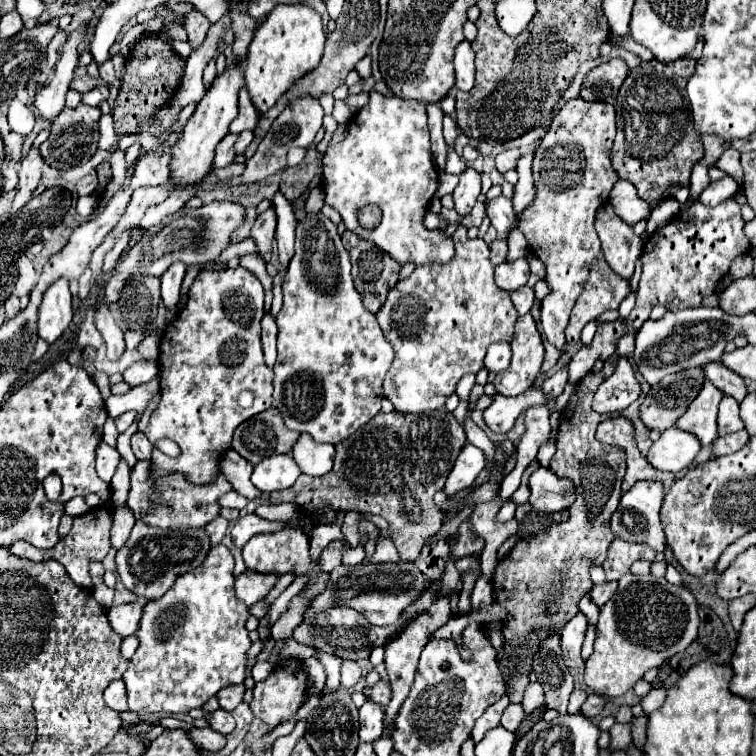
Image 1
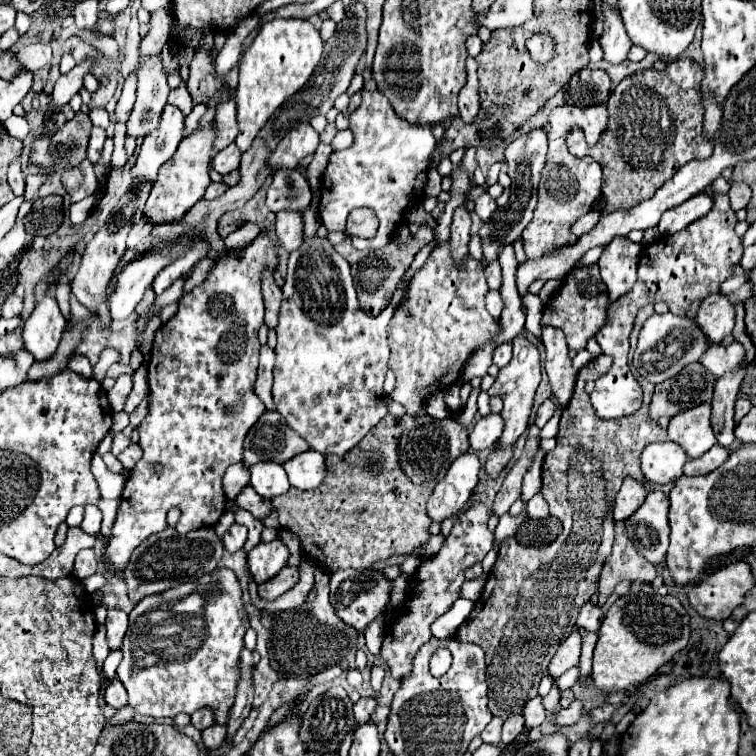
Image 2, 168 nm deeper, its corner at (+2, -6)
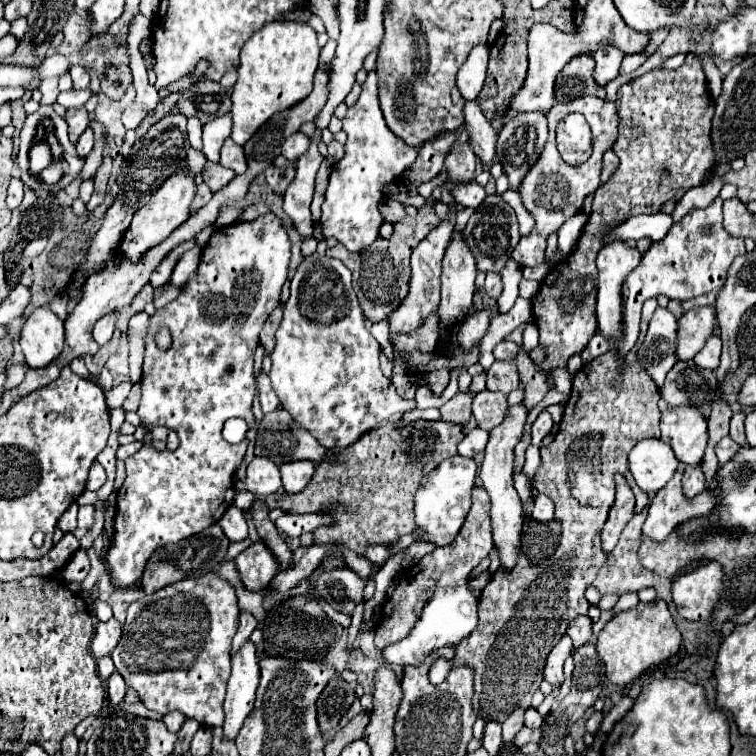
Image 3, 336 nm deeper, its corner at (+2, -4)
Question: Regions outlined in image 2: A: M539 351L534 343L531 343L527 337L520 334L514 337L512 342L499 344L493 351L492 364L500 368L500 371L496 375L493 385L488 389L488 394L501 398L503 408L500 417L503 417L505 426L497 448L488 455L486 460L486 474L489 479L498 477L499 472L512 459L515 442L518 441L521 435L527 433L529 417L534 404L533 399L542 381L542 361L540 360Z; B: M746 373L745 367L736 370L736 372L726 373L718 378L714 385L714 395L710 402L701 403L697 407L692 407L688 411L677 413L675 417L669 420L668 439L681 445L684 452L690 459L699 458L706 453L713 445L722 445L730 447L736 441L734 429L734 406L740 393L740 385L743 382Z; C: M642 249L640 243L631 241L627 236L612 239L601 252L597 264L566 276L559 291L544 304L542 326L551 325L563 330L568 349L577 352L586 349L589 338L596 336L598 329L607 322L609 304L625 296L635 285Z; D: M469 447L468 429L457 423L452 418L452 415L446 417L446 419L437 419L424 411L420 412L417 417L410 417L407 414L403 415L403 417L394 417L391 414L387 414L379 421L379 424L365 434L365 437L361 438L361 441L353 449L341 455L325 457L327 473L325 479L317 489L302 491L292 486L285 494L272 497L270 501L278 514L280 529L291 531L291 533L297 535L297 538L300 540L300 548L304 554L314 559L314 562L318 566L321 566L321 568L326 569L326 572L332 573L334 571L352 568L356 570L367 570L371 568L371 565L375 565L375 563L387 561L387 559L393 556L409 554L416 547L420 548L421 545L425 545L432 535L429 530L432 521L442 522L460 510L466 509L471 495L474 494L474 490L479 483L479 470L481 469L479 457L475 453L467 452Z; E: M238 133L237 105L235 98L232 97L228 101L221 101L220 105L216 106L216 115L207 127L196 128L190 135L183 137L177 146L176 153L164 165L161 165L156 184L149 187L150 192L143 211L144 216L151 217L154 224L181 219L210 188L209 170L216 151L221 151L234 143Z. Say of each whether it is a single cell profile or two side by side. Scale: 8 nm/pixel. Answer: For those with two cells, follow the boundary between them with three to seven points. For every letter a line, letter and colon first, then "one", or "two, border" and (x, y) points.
A: two, border (512, 342), (510, 360), (500, 368)
B: two, border (710, 402), (710, 422), (717, 443)
C: two, border (597, 264), (601, 282), (612, 301)
D: two, border (466, 452), (463, 452), (448, 467), (446, 473), (428, 497), (426, 513), (432, 520)
E: two, border (213, 122), (217, 134), (212, 144), (216, 150)

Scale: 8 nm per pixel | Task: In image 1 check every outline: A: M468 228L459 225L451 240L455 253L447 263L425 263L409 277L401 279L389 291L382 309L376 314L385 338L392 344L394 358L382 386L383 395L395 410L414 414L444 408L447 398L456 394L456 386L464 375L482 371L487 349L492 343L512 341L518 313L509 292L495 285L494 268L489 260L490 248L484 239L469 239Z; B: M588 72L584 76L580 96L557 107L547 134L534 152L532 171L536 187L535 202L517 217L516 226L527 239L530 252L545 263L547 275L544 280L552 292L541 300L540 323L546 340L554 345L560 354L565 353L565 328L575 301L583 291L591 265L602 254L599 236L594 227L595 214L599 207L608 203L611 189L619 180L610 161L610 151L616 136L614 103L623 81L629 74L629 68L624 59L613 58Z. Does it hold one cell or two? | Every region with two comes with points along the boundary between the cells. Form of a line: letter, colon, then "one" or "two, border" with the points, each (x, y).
A: one
B: two, border (579, 96), (587, 100), (599, 100), (613, 104)

